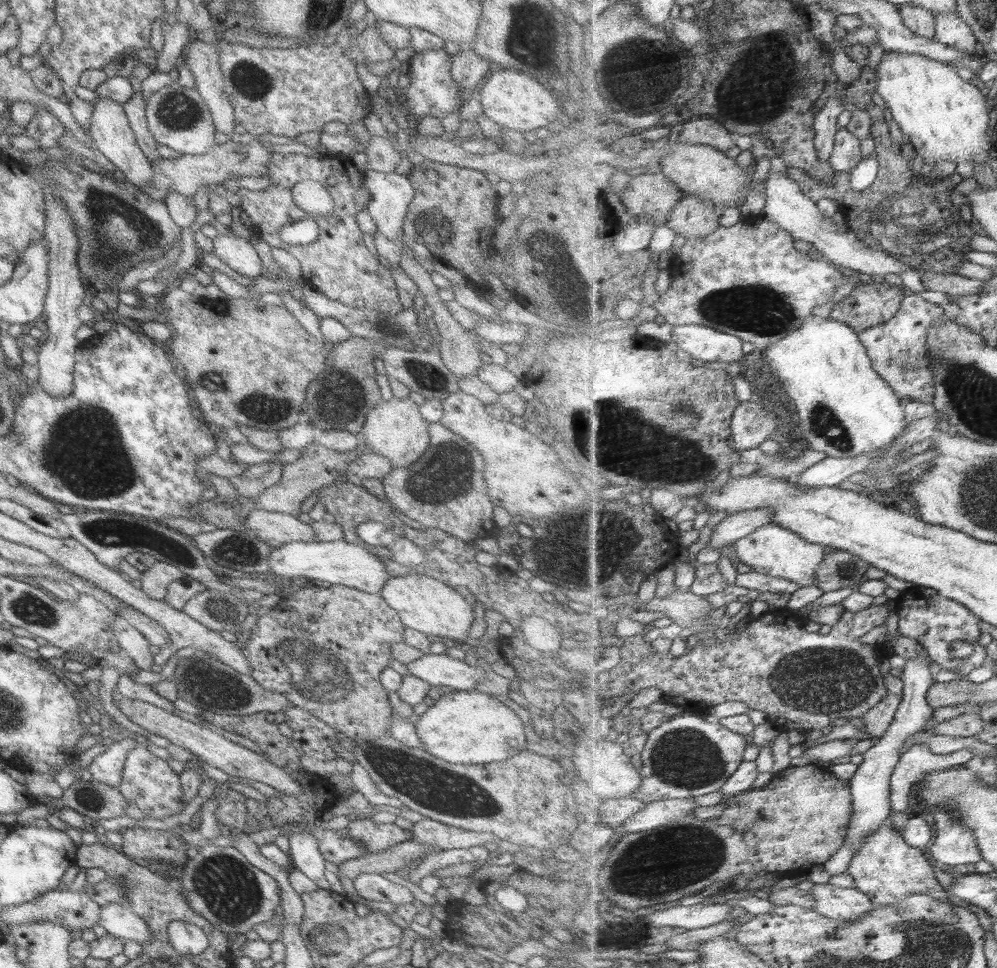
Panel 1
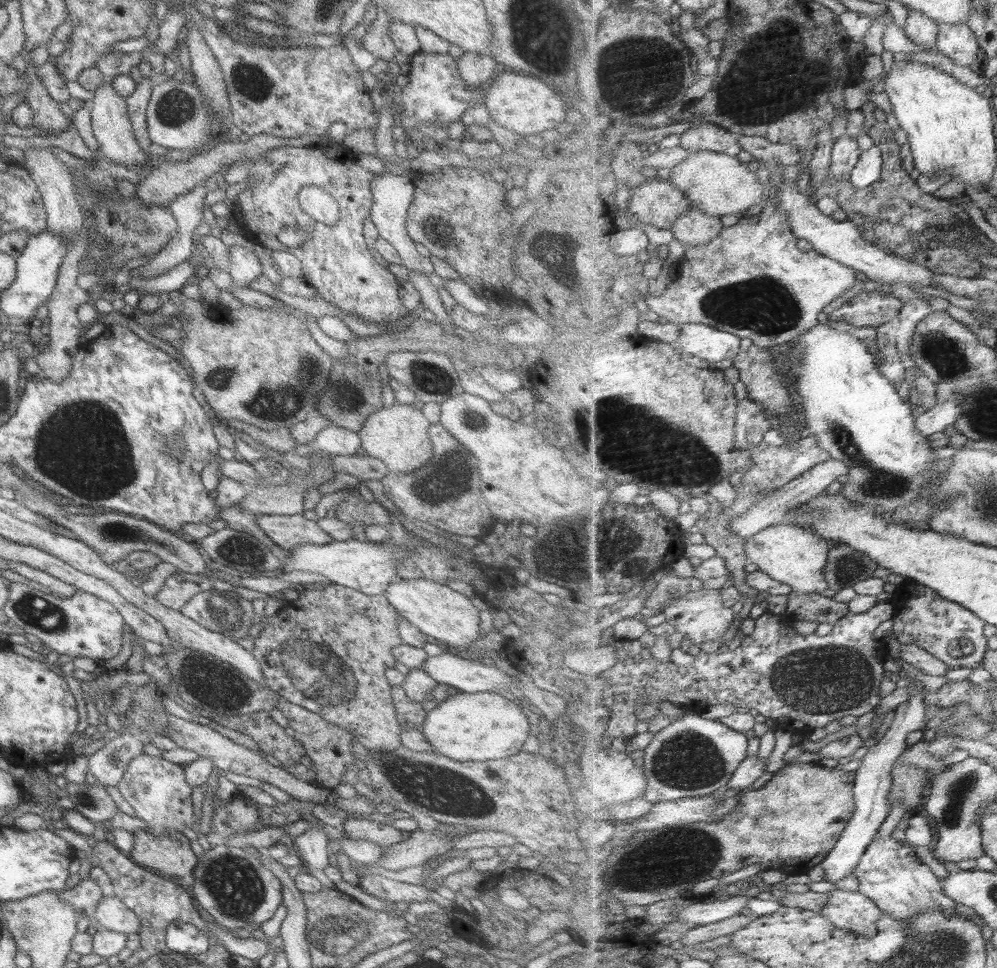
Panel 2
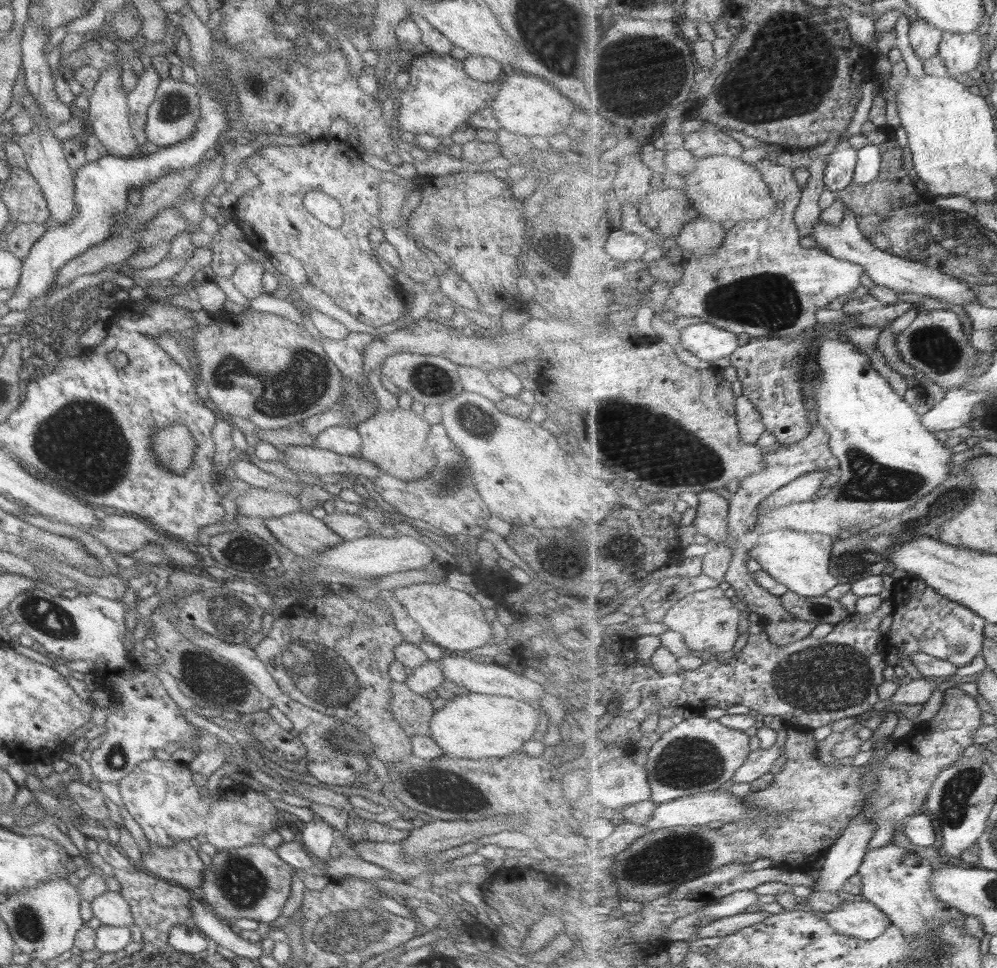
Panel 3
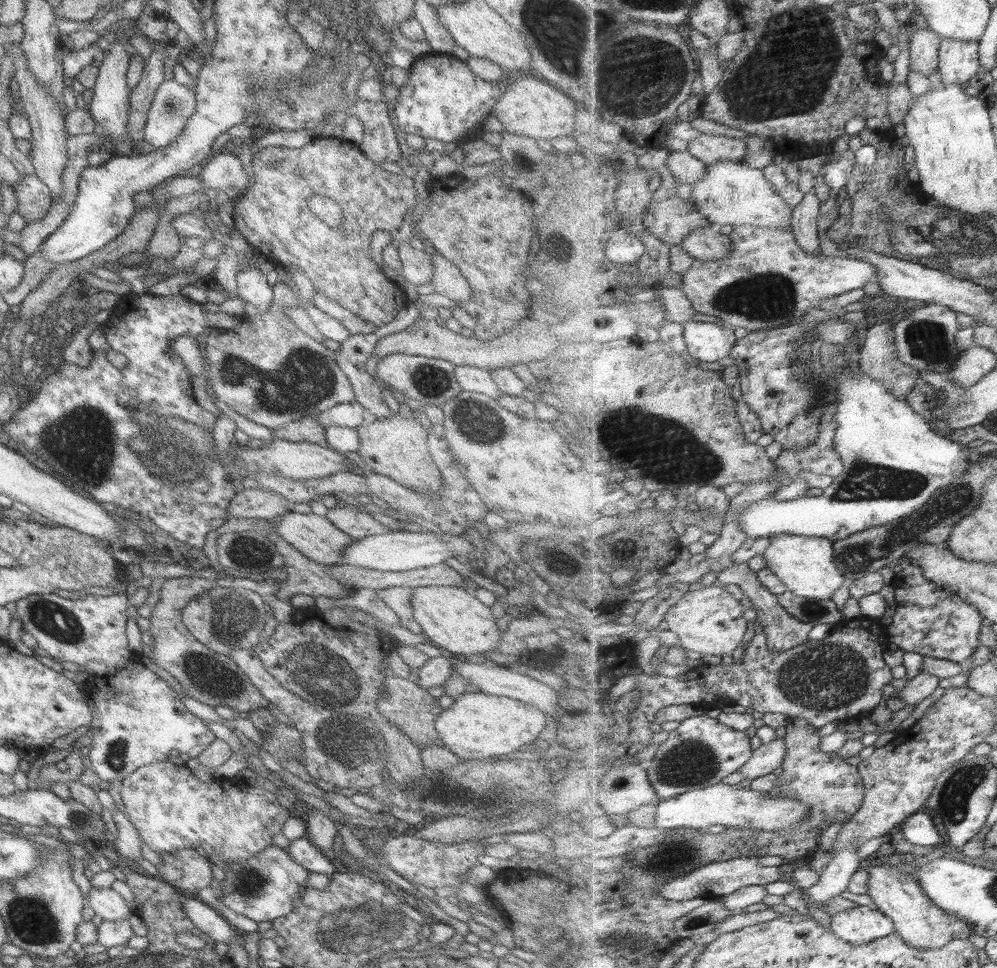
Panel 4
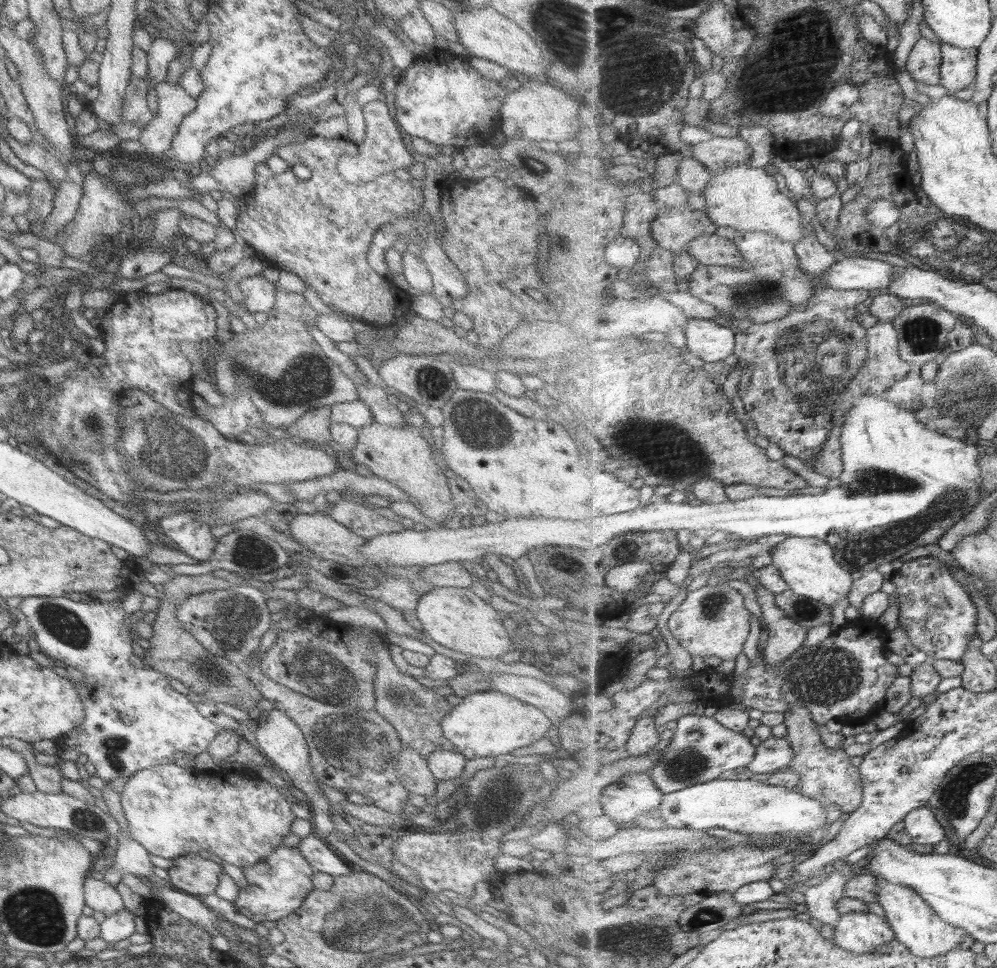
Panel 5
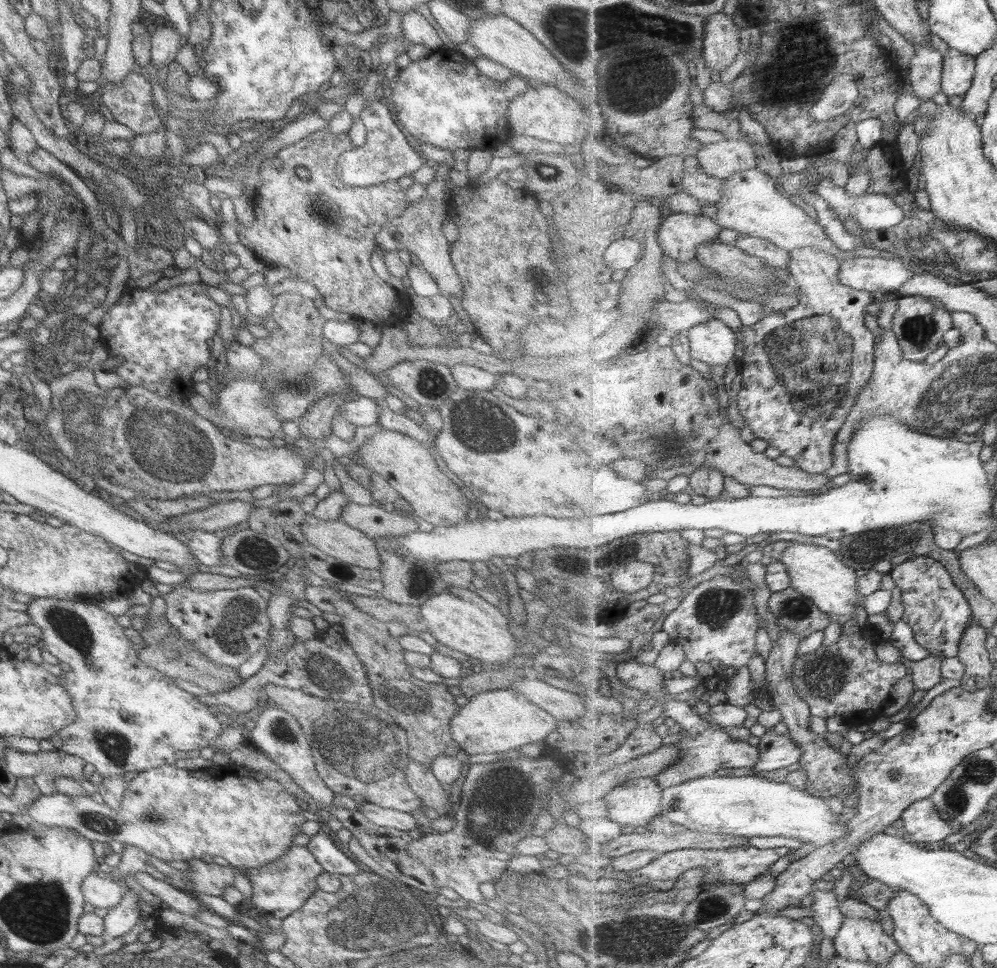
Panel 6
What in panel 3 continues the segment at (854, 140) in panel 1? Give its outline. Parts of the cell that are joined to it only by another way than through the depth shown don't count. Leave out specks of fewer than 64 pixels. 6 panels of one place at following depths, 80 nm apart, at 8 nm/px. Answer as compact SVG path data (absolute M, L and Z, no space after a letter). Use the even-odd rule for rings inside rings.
M839 142L824 168L824 182L832 196L851 186L857 168L857 150L846 142Z

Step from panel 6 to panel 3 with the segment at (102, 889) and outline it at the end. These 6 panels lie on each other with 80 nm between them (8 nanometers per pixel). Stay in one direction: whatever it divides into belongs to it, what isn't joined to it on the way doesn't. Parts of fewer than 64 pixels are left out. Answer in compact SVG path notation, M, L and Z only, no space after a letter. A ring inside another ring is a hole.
M103 892L95 896L90 905L92 918L97 918L101 925L128 927L133 924L129 908L117 892Z

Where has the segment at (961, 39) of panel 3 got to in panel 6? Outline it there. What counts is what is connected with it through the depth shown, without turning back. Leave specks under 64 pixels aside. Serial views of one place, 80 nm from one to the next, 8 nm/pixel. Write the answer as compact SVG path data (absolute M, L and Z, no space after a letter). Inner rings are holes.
M950 48L944 56L942 92L948 96L967 94L976 76L976 57Z

